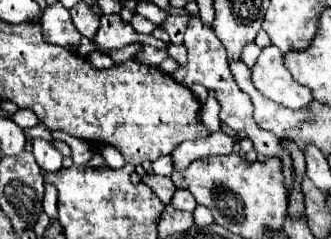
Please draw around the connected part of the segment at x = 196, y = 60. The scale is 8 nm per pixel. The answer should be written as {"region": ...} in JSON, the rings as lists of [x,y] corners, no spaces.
{"region":[[[191,17],[189,25],[187,25],[187,31],[185,31],[185,41],[183,41],[183,43],[185,43],[185,47],[187,47],[187,51],[189,51],[189,61],[187,61],[185,67],[177,67],[171,75],[173,75],[179,83],[183,83],[183,85],[187,85],[187,87],[193,85],[193,83],[201,83],[203,87],[213,89],[213,91],[217,93],[217,101],[219,101],[219,105],[221,105],[221,121],[223,121],[227,127],[235,129],[235,131],[245,131],[247,137],[253,141],[255,151],[259,151],[261,155],[265,155],[265,157],[279,157],[279,159],[283,161],[283,175],[285,175],[285,183],[287,183],[287,187],[289,187],[289,185],[291,185],[291,165],[287,163],[287,155],[283,155],[283,147],[279,147],[279,137],[277,137],[277,135],[271,135],[269,131],[263,131],[263,129],[257,127],[257,123],[255,123],[255,119],[253,119],[251,99],[249,99],[249,95],[245,95],[245,93],[237,87],[237,83],[235,83],[231,71],[229,71],[227,51],[225,51],[223,43],[217,39],[217,35],[215,35],[209,27],[205,27],[205,25],[201,23],[199,17]]]}

